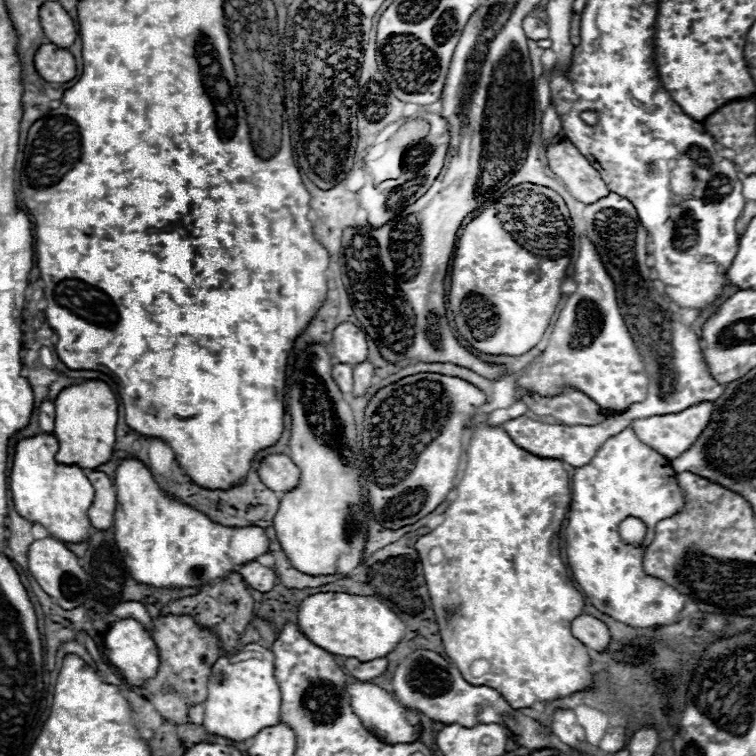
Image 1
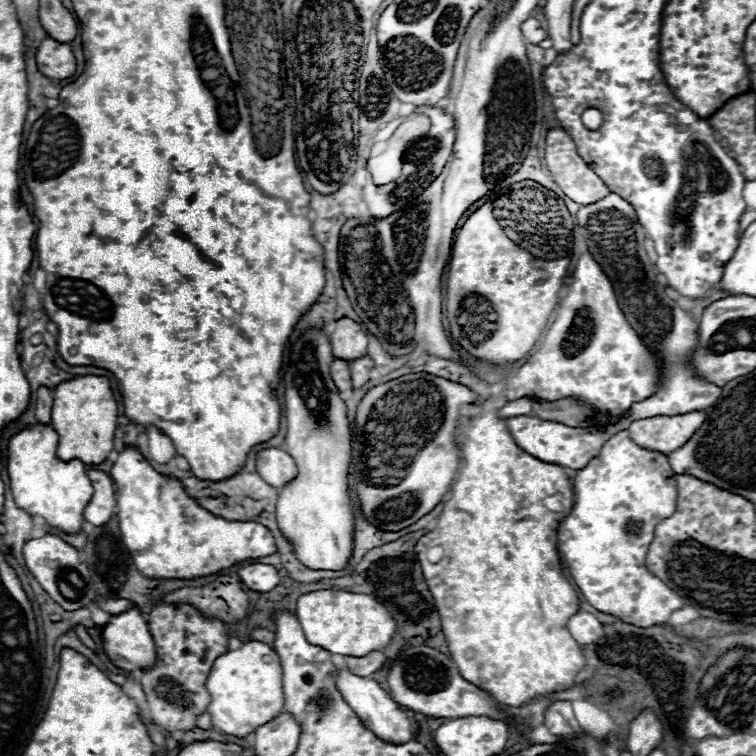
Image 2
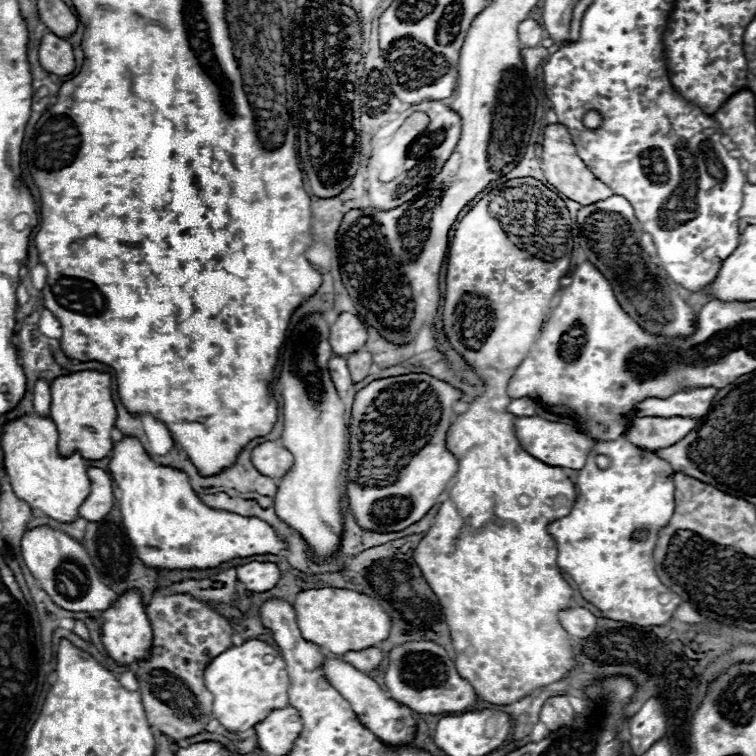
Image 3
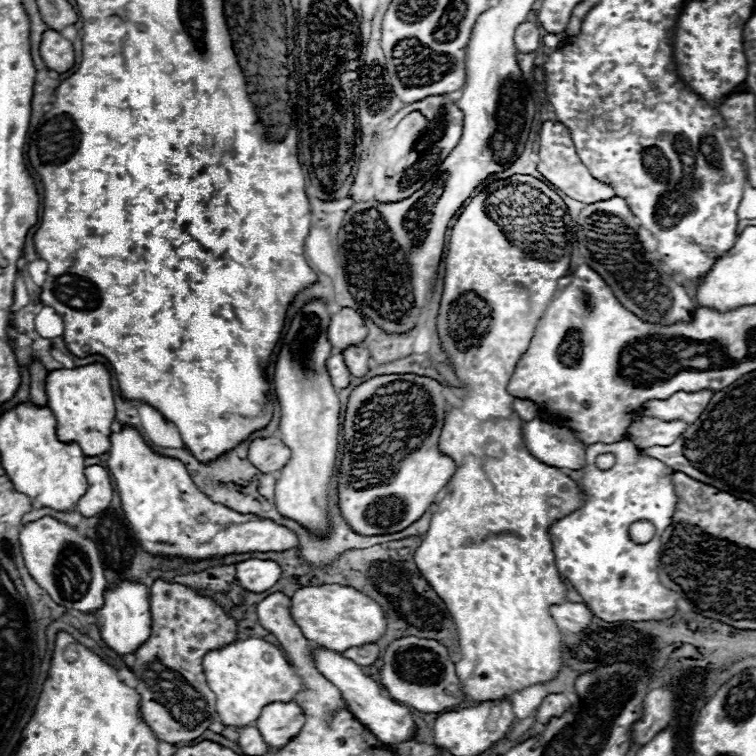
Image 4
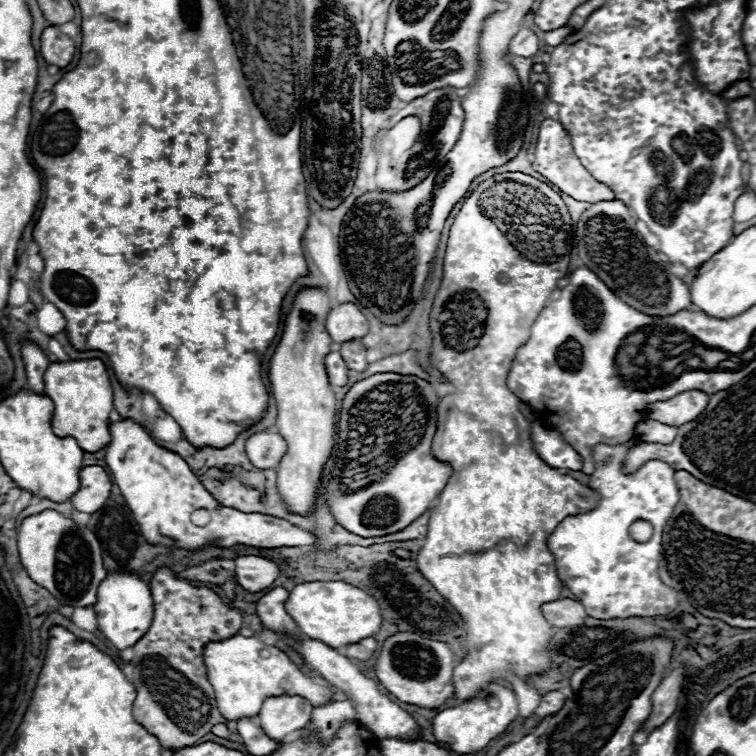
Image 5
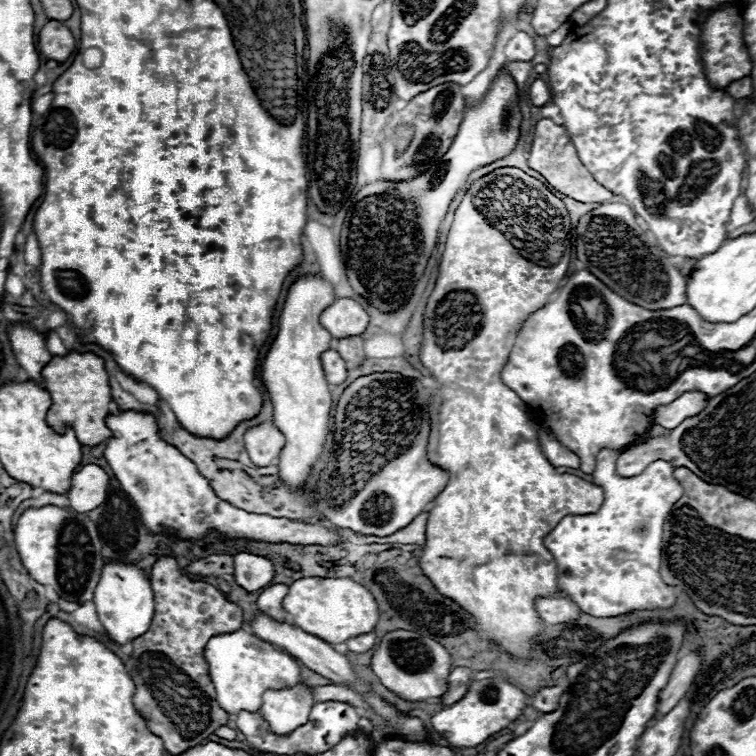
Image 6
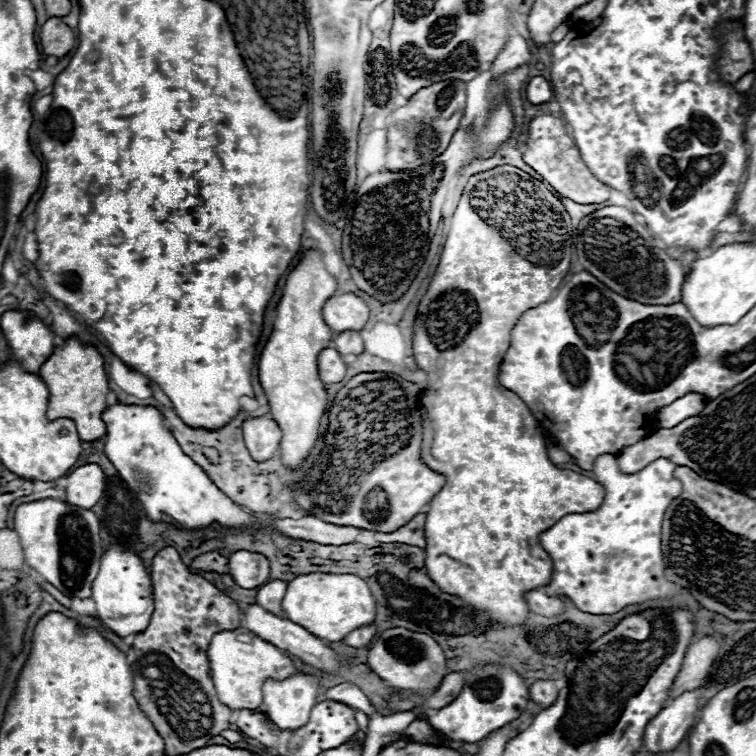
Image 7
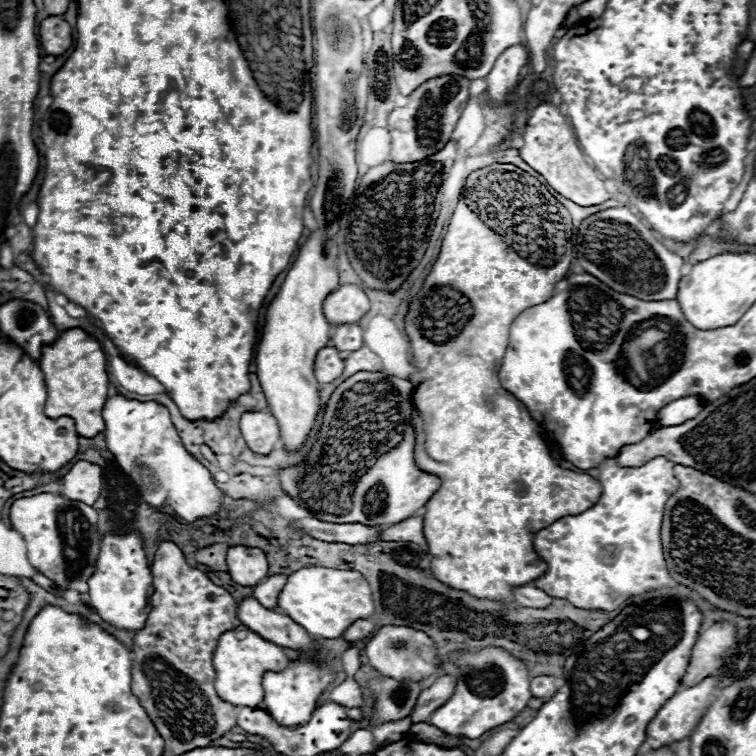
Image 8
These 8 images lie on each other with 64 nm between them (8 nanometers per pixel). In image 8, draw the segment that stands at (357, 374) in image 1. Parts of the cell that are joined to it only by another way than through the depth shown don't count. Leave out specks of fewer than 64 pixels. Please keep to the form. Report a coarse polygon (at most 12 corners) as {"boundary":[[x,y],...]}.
{"boundary":[[356,324],[332,328],[332,344],[340,352],[362,346],[362,328]]}

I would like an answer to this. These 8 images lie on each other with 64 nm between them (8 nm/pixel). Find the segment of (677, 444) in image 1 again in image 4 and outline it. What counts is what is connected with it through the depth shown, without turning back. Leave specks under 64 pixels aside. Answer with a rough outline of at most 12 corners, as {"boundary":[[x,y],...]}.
{"boundary":[[640,416],[628,438],[638,448],[670,446],[688,428],[682,420]]}

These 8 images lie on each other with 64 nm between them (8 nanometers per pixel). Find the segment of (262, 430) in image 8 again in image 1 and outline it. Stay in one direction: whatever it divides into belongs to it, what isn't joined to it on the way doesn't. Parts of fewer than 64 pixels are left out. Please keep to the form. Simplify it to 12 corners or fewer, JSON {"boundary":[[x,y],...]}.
{"boundary":[[284,454],[266,456],[258,468],[272,492],[300,482],[298,466]]}

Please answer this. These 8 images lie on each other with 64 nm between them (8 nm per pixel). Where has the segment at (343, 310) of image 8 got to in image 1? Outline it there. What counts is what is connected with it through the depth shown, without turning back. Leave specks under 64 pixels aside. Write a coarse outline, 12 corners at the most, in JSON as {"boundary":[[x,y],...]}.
{"boundary":[[350,322],[332,332],[332,356],[350,366],[368,358],[366,334]]}

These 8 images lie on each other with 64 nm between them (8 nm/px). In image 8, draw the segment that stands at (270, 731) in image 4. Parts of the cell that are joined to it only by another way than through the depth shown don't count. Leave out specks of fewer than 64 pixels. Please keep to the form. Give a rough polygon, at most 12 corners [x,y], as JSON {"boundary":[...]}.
{"boundary":[[290,662],[263,676],[266,710],[302,726],[328,688],[330,666]]}

